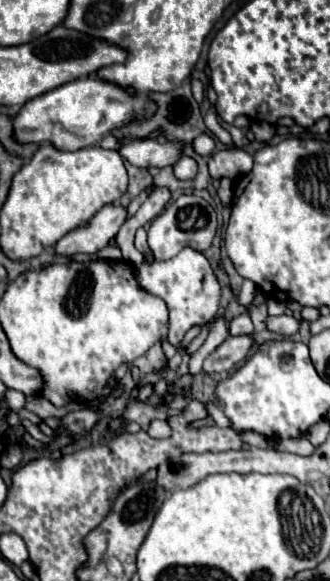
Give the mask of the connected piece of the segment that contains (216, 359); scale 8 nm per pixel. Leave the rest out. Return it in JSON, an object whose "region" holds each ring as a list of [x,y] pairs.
{"region":[[[229,336],[221,346],[217,346],[203,362],[203,372],[213,374],[213,372],[227,372],[231,370],[237,362],[241,362],[253,340],[249,336]]]}

